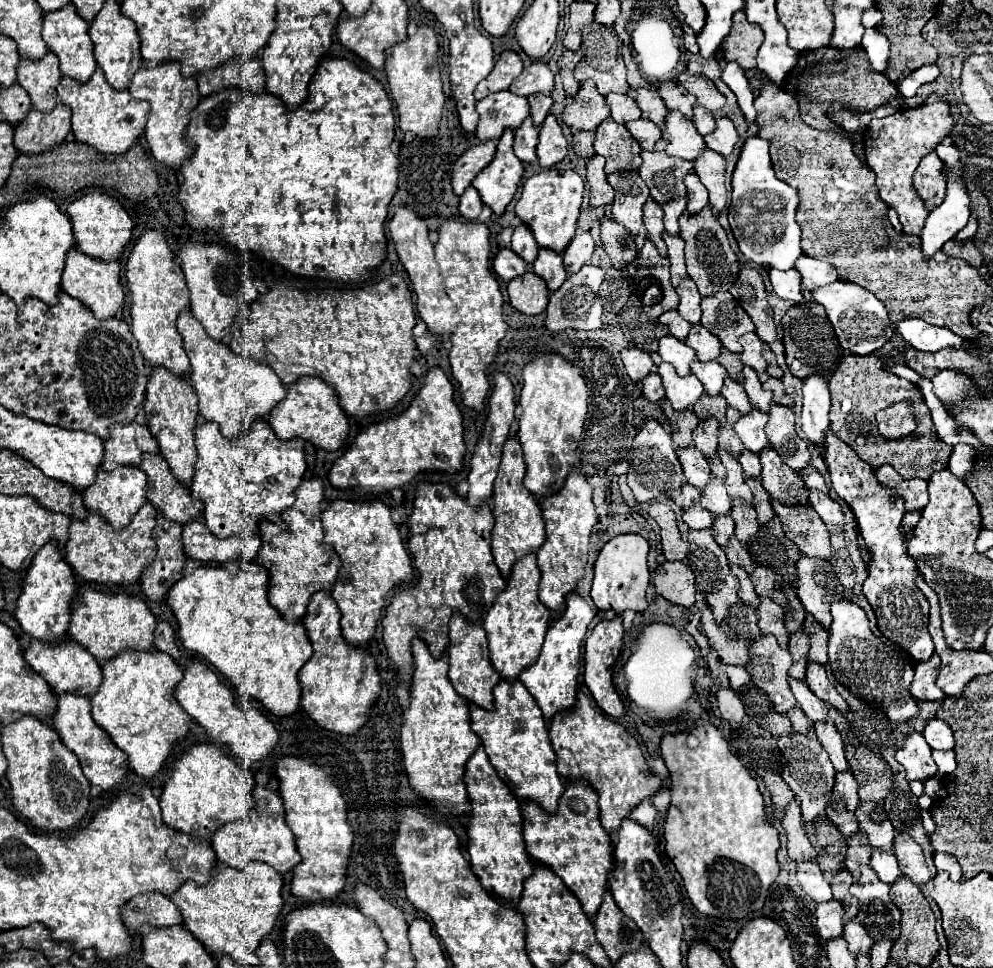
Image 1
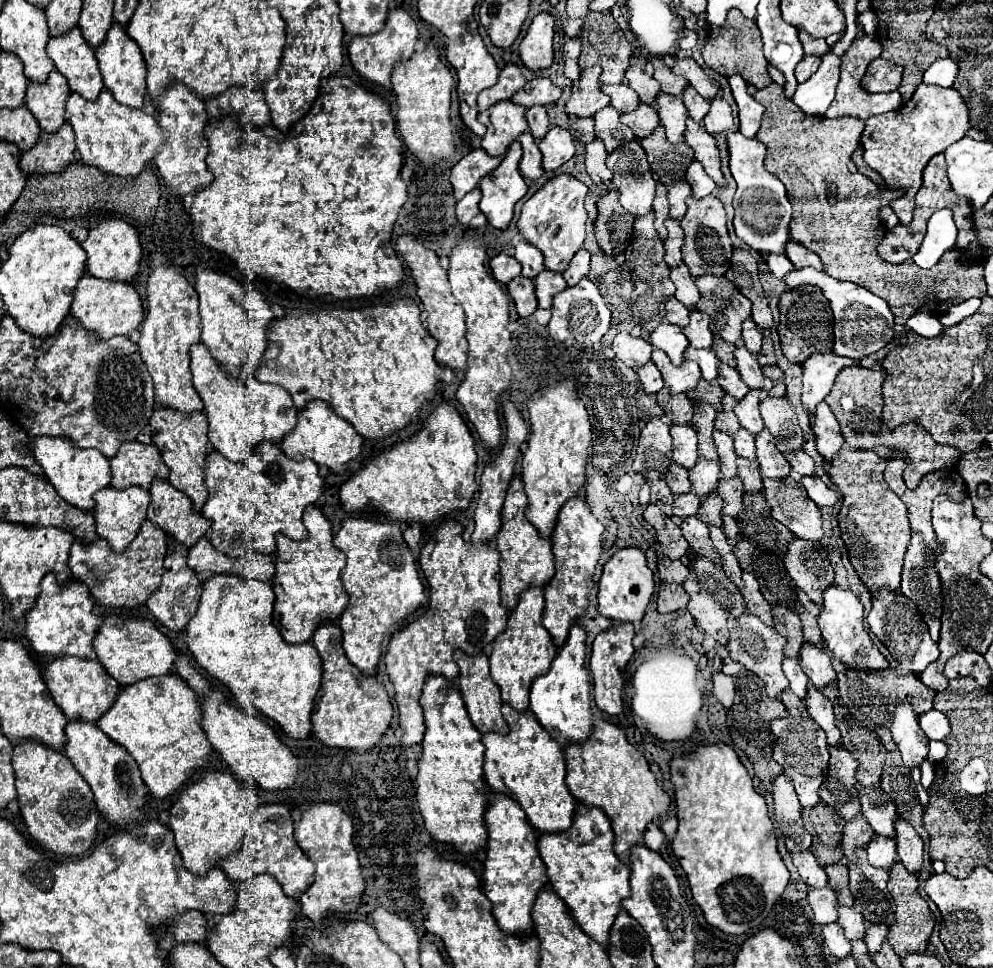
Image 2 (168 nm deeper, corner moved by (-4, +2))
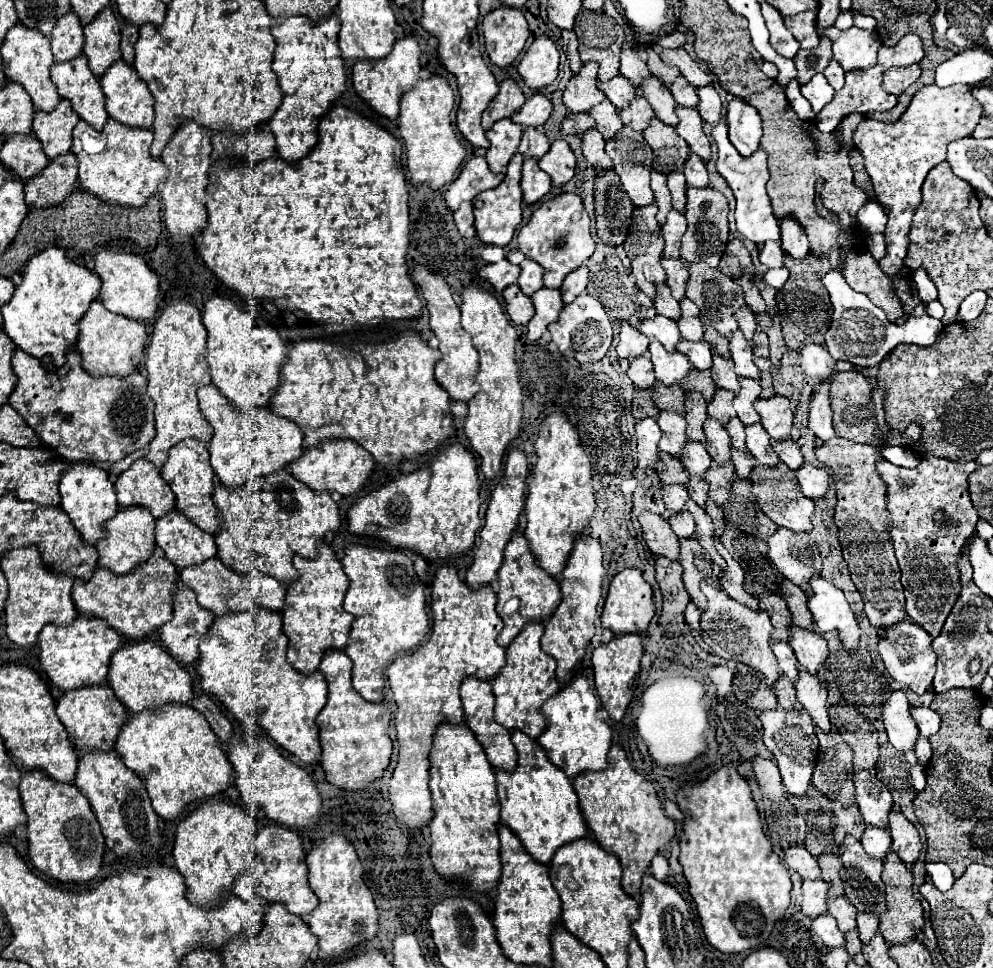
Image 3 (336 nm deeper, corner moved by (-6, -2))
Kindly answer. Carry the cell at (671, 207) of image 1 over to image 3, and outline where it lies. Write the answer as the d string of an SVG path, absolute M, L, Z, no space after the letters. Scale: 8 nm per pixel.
M672 172L668 174L668 188L672 194L672 206L680 212L686 210L686 180L682 172Z

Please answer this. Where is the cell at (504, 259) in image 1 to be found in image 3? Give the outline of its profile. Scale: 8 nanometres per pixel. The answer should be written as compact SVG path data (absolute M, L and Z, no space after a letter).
M504 258L504 260L496 262L496 264L486 264L478 274L484 280L488 280L496 288L496 292L502 292L506 286L510 286L510 284L514 284L518 280L520 266L516 266L516 264L512 264L512 262L508 262Z

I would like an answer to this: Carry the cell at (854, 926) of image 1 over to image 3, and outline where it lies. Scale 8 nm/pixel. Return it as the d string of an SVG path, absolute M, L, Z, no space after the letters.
M846 896L828 900L828 912L838 920L838 928L842 934L856 930L856 908L848 902Z

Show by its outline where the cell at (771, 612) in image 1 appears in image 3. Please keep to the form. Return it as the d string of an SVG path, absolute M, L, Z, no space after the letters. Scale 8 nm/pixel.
M716 542L716 548L718 548L720 556L722 556L722 558L726 560L726 564L728 564L728 570L726 570L726 572L722 574L722 578L720 578L722 588L724 588L732 598L736 598L740 604L746 604L748 608L758 610L758 600L744 590L744 570L740 568L740 564L738 564L736 560L732 560L732 556L722 548L720 542Z

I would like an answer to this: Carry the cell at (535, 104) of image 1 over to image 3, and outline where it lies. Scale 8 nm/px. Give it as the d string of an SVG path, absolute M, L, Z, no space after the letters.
M524 128L524 134L522 134L522 142L518 146L518 152L526 158L540 158L548 152L550 148L550 142L544 134L542 128Z

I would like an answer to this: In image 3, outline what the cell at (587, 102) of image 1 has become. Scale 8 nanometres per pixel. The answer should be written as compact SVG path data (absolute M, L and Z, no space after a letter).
M586 62L582 70L572 76L564 90L564 106L570 112L590 112L596 104L600 104L606 96L598 90L598 64Z

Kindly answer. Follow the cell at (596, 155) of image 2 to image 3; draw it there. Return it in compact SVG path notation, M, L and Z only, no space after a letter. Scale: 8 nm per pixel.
M588 130L582 136L582 154L586 156L586 160L598 170L612 170L612 160L608 158L606 150L604 150L604 138L600 136L598 130Z

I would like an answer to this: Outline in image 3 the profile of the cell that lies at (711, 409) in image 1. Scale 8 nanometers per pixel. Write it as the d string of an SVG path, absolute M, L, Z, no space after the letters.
M692 370L682 382L680 386L684 388L684 392L700 392L708 402L714 398L714 392L718 390L710 372L696 372Z

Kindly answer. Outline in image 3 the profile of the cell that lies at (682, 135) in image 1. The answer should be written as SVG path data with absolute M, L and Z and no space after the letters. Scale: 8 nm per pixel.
M650 78L650 80L646 80L642 86L640 86L640 90L642 90L642 96L650 102L650 106L654 108L654 112L656 112L656 118L658 120L662 120L664 124L668 124L668 126L672 126L672 128L676 128L676 124L678 124L678 116L676 116L676 100L672 98L672 92L664 86L664 82L660 82L658 78Z

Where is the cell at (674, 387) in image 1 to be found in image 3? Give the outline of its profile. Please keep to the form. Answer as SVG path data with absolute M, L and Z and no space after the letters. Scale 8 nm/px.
M652 342L650 348L650 360L654 364L654 372L656 372L656 378L662 380L666 386L672 386L672 384L680 384L680 380L684 376L688 376L688 372L692 370L692 364L690 360L682 354L682 352L674 352L674 354L668 354L660 344Z

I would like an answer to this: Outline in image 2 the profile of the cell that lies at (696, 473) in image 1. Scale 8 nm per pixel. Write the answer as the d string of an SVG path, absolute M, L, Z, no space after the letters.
M690 424L684 426L670 426L670 436L674 440L674 452L672 460L682 464L684 468L692 468L698 460L698 448L696 448L696 432Z

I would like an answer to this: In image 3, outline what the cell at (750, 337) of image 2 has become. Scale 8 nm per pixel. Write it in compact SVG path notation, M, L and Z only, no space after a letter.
M742 308L740 312L736 312L734 318L740 324L740 330L744 332L746 340L752 340L754 332L756 332L756 314L752 310L748 310L748 308Z

